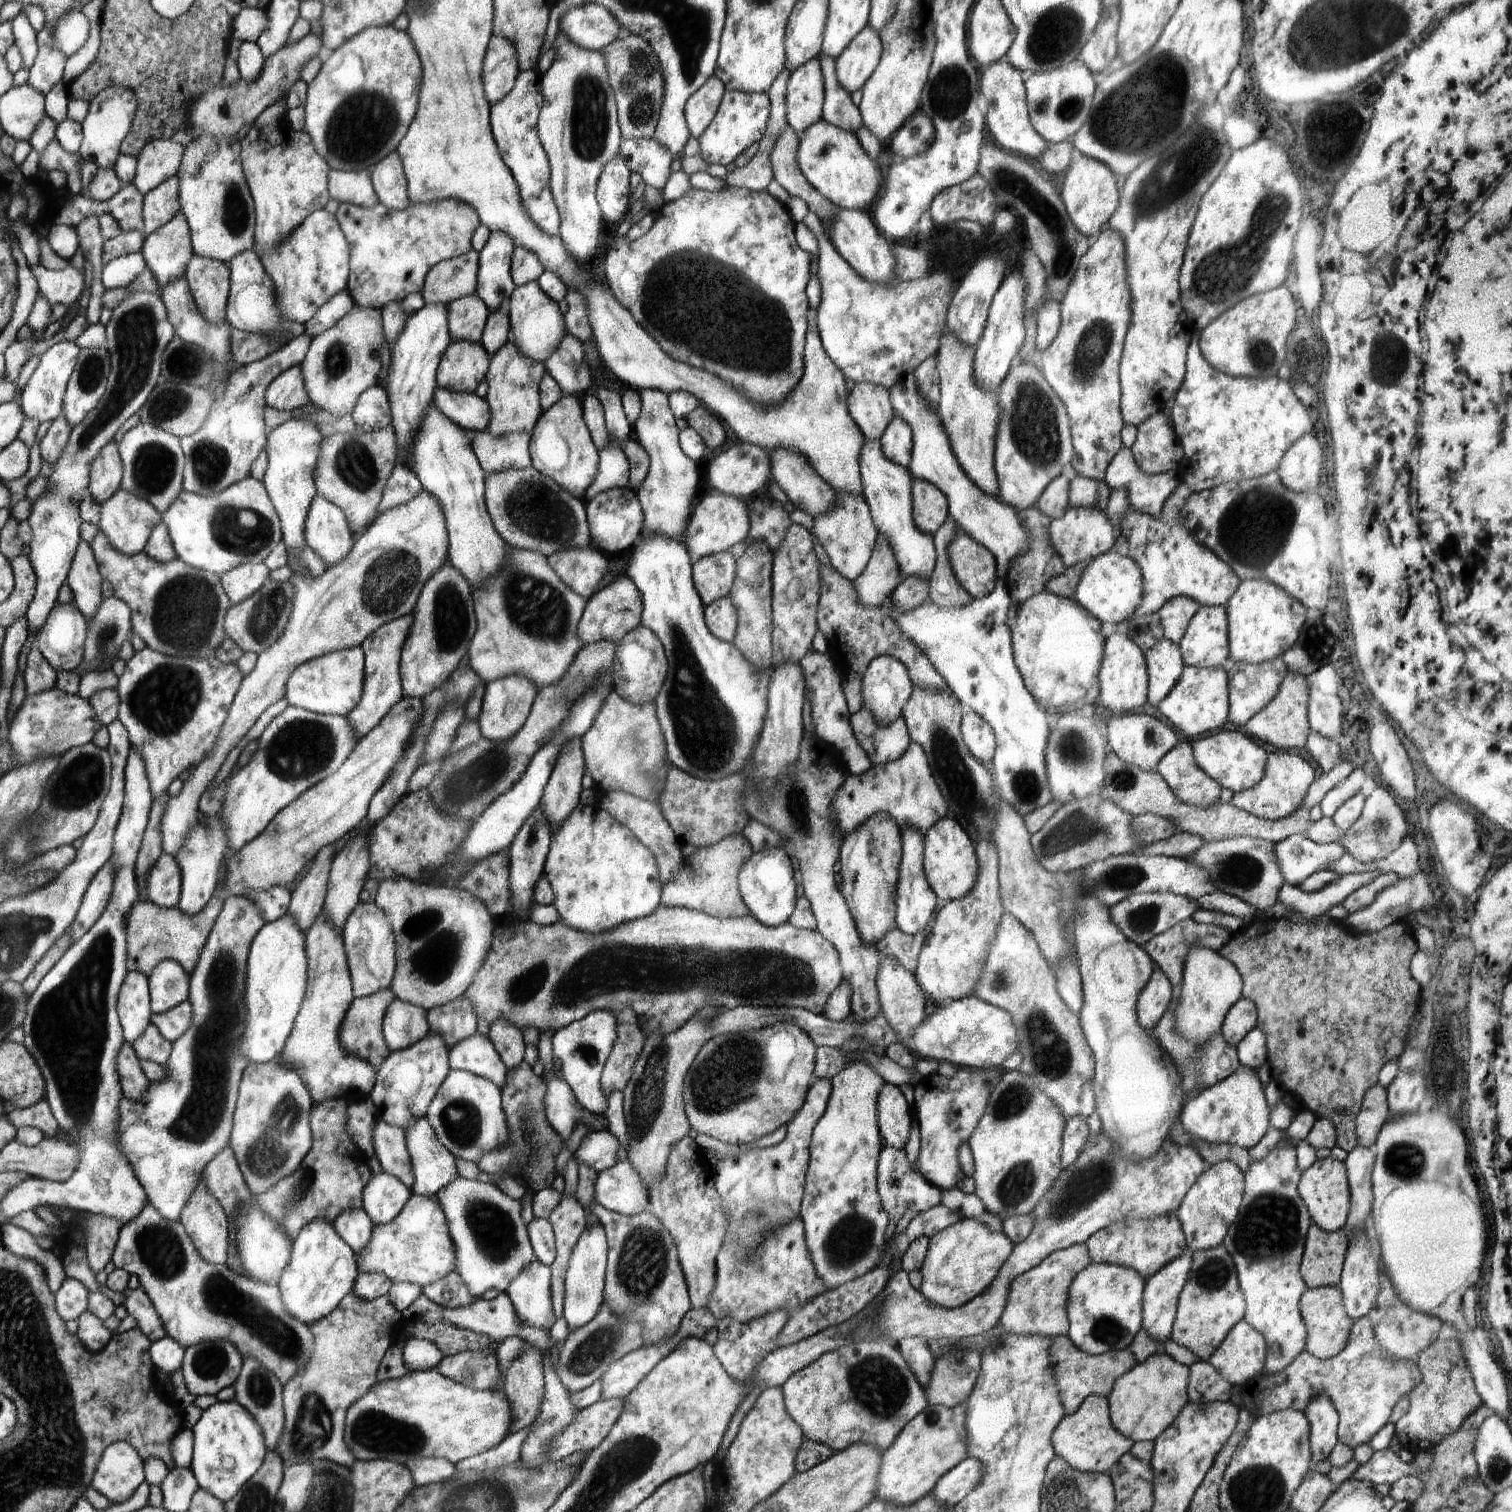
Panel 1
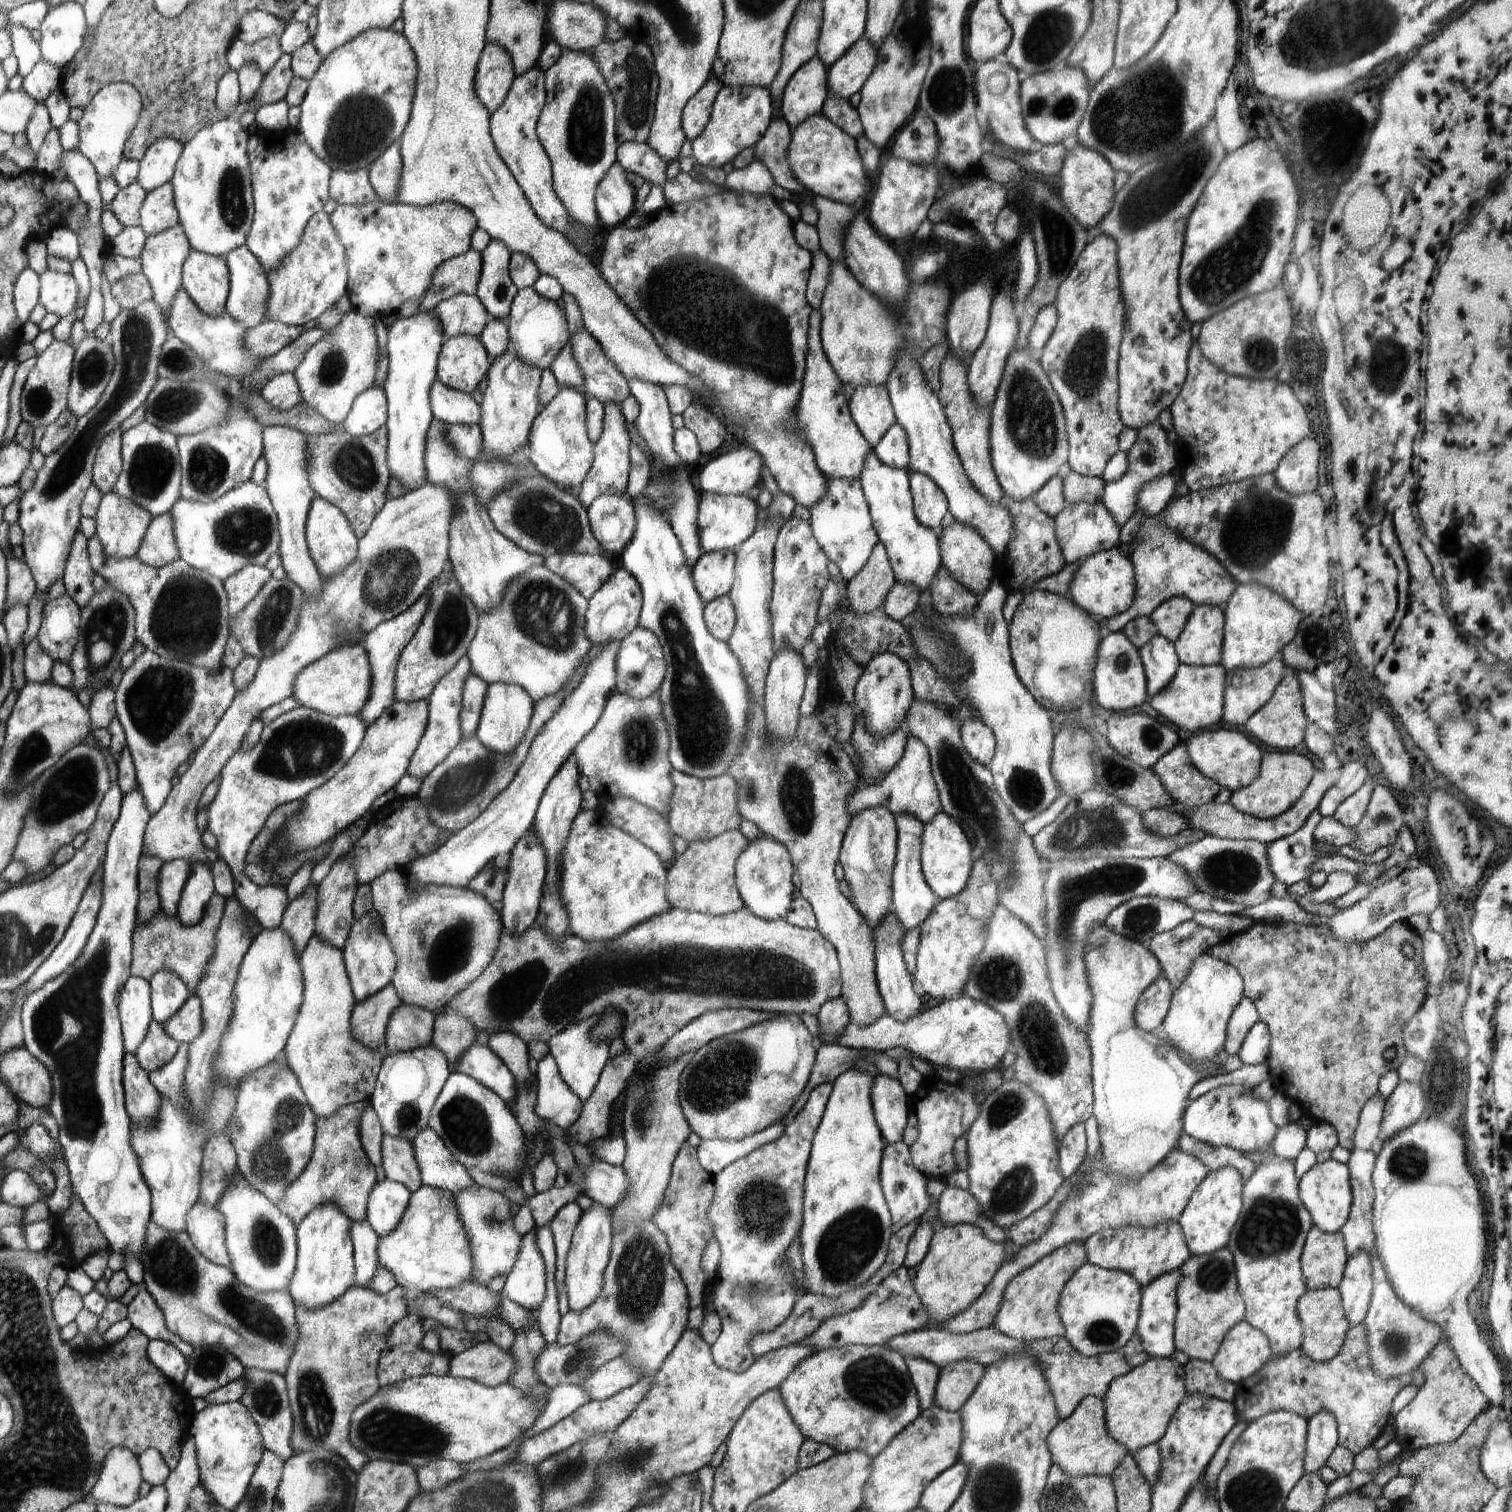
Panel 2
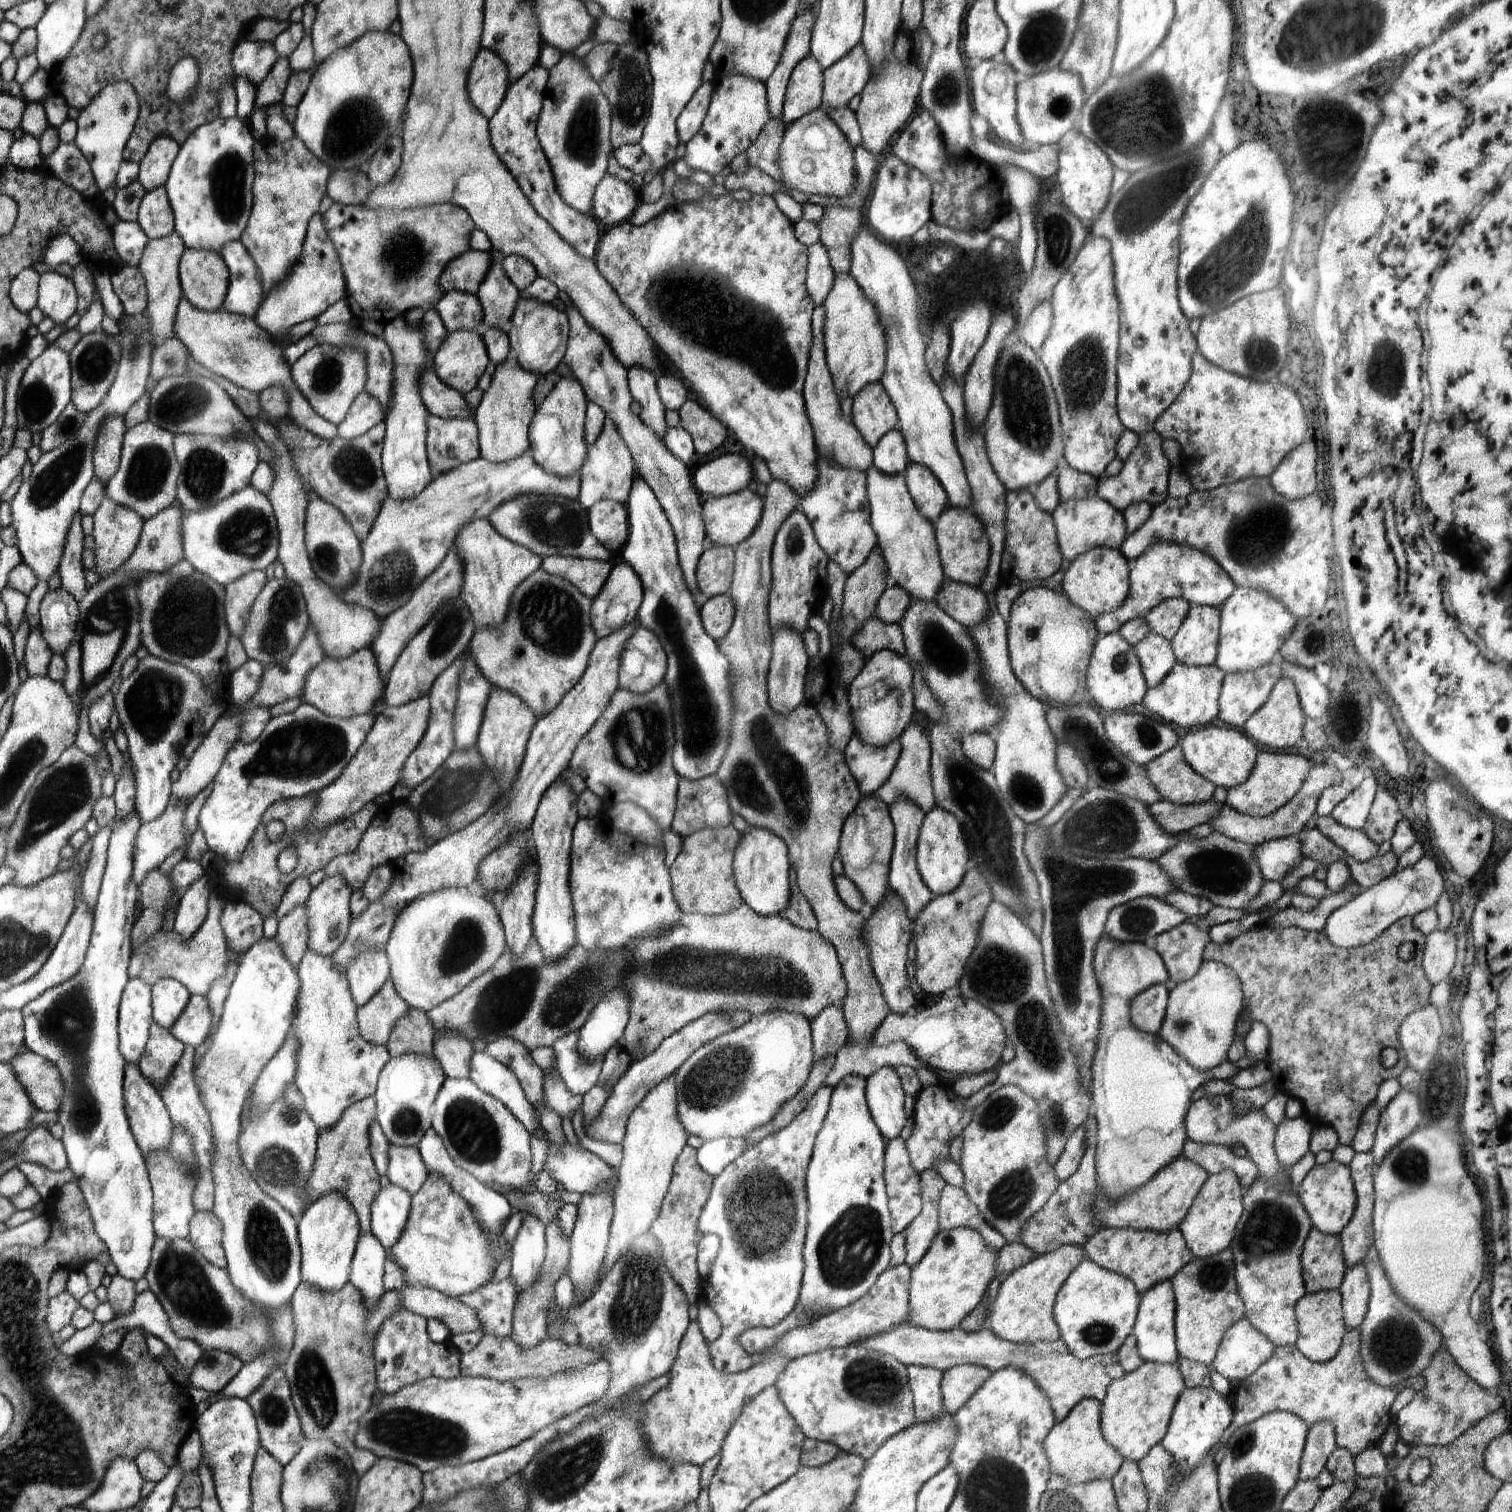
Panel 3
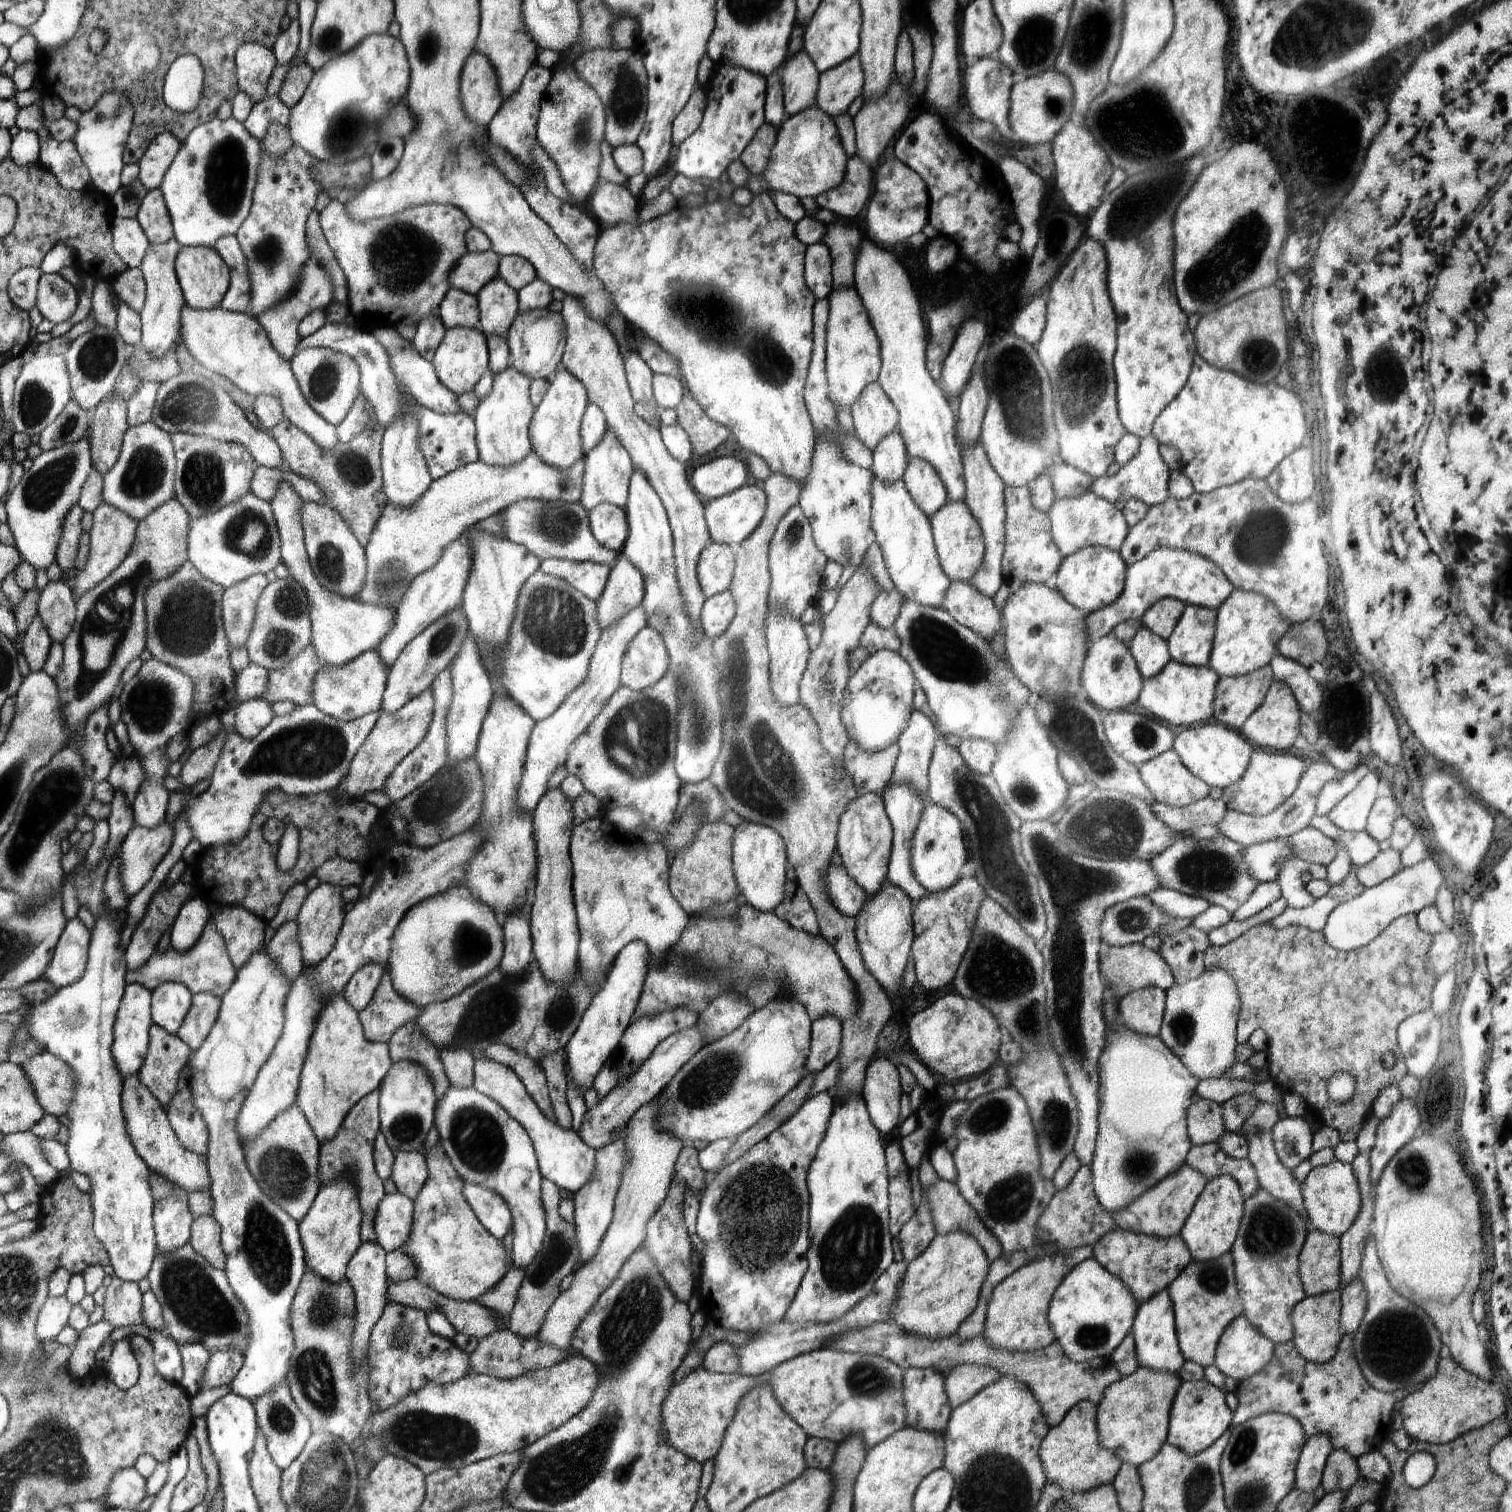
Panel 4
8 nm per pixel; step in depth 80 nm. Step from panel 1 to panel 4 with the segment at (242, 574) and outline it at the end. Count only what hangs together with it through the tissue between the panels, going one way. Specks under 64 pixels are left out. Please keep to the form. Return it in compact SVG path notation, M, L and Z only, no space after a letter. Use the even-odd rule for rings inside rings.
M258 574L238 586L224 590L221 599L222 620L226 640L234 650L246 648L258 610L258 600L266 586L266 576Z

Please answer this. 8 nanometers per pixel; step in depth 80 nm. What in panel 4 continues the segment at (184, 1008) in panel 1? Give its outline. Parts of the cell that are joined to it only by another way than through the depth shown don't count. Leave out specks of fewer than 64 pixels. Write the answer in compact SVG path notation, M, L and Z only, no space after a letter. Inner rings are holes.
M204 992L193 996L193 1004L189 1015L175 1036L181 1038L189 1046L193 1054L202 1047L208 1032L211 1032L220 1015L221 998Z

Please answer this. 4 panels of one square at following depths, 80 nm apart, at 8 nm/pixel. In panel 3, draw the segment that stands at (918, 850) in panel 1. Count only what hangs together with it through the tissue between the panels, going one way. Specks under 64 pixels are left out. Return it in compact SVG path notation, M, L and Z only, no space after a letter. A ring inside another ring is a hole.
M898 796L898 800L894 804L888 805L888 812L895 827L894 848L892 848L892 857L890 860L890 871L888 874L888 886L896 896L902 898L904 908L910 916L910 920L918 918L918 912L928 904L928 900L932 900L933 893L922 882L922 878L918 874L916 866L916 844L920 835L920 826L924 821L924 810L918 808L915 804L906 798L906 796Z

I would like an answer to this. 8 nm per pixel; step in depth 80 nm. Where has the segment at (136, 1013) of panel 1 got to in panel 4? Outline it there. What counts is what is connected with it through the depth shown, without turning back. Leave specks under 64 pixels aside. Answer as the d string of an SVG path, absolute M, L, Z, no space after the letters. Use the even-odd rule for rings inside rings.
M139 983L130 984L125 988L126 1004L122 1004L122 1012L118 1012L118 1044L112 1044L118 1048L118 1072L122 1074L124 1083L128 1076L137 1076L141 1071L144 1058L148 1052L150 1042L149 1031L154 1026L152 1018L152 993Z

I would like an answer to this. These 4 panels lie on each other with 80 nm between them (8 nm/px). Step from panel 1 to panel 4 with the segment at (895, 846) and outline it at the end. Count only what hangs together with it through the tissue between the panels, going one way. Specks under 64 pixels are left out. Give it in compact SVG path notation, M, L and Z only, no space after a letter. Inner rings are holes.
M866 792L850 800L838 818L837 849L842 857L842 865L864 890L866 895L874 895L887 880L887 867L893 842L893 830L886 816L880 795Z

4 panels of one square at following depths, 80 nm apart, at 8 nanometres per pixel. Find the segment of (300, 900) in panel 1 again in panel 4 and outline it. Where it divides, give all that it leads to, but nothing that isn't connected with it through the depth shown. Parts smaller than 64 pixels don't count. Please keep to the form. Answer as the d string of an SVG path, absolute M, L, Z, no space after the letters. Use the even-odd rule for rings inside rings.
M296 919L284 922L274 937L265 946L265 951L282 970L282 974L292 983L294 978L301 976L305 964L302 962L301 944L298 944L298 924Z

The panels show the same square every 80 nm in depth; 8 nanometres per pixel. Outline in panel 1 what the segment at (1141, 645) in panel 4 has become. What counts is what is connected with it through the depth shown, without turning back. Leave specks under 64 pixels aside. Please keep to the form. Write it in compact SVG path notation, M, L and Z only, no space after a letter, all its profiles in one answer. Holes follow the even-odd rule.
M1166 638L1143 653L1149 676L1147 701L1157 707L1178 682L1185 664L1179 644Z

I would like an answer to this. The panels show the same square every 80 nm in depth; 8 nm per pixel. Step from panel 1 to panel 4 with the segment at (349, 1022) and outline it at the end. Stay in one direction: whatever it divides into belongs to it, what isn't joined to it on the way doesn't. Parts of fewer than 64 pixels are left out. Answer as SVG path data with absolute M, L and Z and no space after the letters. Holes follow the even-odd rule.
M386 969L372 1003L360 1012L366 1040L388 1043L398 1028L415 1022L421 1011L393 988L392 974Z

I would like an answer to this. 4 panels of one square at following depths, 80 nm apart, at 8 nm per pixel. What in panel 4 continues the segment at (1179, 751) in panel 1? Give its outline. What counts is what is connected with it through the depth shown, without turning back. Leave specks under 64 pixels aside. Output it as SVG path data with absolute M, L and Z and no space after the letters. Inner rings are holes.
M1173 749L1140 764L1138 772L1158 803L1186 807L1209 796L1208 784L1193 776Z

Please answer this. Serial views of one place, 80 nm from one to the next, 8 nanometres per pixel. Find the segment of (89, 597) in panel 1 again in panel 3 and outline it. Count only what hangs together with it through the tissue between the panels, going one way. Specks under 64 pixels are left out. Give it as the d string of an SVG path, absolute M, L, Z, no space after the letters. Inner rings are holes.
M79 511L74 516L72 530L69 532L68 543L65 545L64 555L60 565L61 587L72 594L76 603L85 599L88 586L84 578L85 535L81 526L82 514Z

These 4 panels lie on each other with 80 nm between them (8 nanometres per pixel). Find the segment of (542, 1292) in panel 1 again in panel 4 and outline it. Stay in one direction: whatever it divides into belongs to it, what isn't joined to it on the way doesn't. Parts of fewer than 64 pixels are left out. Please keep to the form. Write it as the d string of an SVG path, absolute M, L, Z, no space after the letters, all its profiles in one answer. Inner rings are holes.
M474 1086L470 1088L448 1088L446 1096L442 1100L437 1100L436 1123L434 1130L439 1133L442 1140L442 1148L448 1154L450 1162L457 1170L458 1175L463 1181L482 1186L498 1196L508 1204L513 1216L513 1244L512 1244L512 1265L526 1271L526 1268L534 1262L534 1258L542 1250L542 1242L545 1240L548 1218L545 1216L544 1205L542 1202L540 1172L540 1162L537 1161L536 1149L530 1140L525 1128L518 1124L514 1118L506 1114L506 1110L496 1104L494 1100L478 1092Z

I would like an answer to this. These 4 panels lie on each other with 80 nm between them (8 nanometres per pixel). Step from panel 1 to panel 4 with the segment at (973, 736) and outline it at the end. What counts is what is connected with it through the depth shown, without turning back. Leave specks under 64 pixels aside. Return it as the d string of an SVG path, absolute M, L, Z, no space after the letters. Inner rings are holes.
M963 738L959 747L959 754L964 760L964 764L980 774L980 776L991 775L995 762L996 744L982 739L972 740L972 738Z

